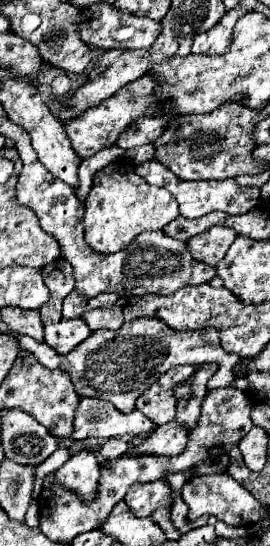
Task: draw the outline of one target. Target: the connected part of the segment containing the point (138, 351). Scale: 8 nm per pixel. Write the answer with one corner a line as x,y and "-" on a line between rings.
134,319
124,323
116,331
94,331
68,355
60,355
46,343
38,343
28,335
18,335
16,341
20,349
28,349
28,353
32,353
44,367
66,371
80,397
98,397
112,403
122,413
134,409
134,401
138,399
138,395
142,395
160,373
166,373
170,367
180,363
217,363
217,374
208,381
208,390
234,387
242,390
248,397
251,395
246,378
233,379
232,367
240,361
240,357
226,353
220,347
220,331
212,327
198,331
174,331
160,319

